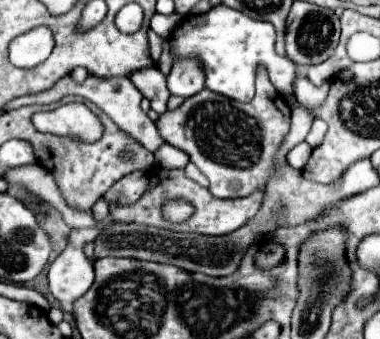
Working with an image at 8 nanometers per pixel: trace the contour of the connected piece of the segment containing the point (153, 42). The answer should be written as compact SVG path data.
M149 31L150 53L155 63L158 62L158 59L160 59L163 52L163 47L161 47L161 43L163 43L163 39L161 39L159 35L155 35L153 31Z

